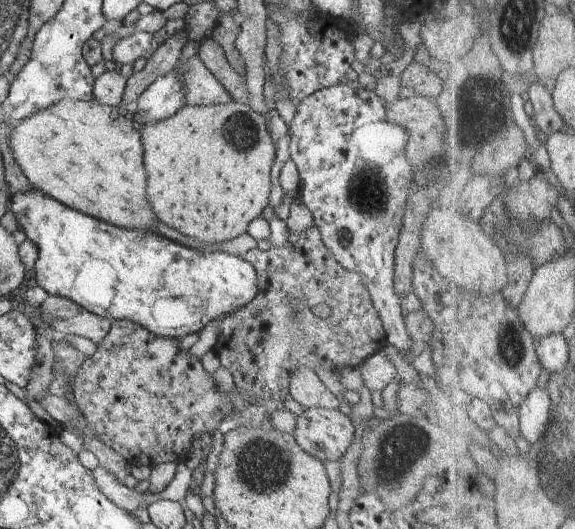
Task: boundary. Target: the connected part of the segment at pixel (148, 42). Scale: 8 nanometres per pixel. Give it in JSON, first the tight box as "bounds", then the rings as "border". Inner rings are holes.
{"bounds":[113,32,161,65],"border":[[[136,32],[121,39],[113,49],[113,61],[133,65],[138,59],[150,61],[161,42],[153,33]]]}

